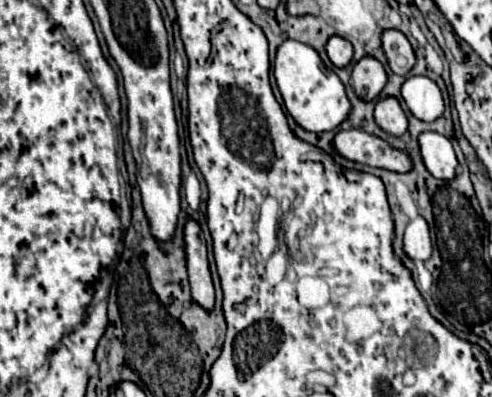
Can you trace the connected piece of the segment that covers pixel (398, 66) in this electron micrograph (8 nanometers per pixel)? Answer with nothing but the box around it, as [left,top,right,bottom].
[381,30,415,76]

